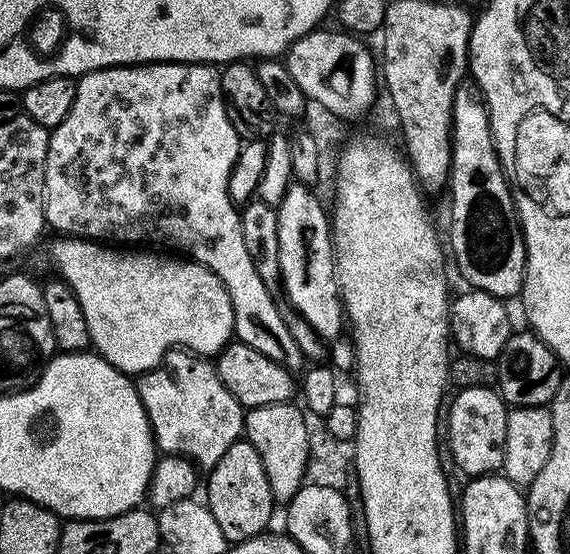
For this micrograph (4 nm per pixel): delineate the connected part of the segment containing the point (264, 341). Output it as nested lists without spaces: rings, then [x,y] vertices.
[[[157,62],[154,64],[137,64],[135,66],[113,66],[100,68],[97,72],[86,72],[76,80],[74,106],[70,106],[70,114],[58,127],[51,129],[46,154],[46,182],[44,183],[44,218],[49,229],[56,234],[78,236],[85,240],[97,242],[115,242],[120,246],[136,246],[139,240],[149,240],[152,244],[169,244],[177,248],[177,253],[191,258],[197,264],[203,264],[213,272],[224,284],[234,310],[234,336],[239,343],[258,350],[258,354],[266,354],[274,362],[278,362],[285,370],[293,370],[305,363],[304,355],[298,350],[294,337],[290,334],[286,322],[282,322],[280,304],[277,297],[269,294],[266,286],[262,286],[262,278],[258,278],[258,270],[254,270],[254,262],[246,250],[246,241],[242,238],[241,209],[233,204],[230,198],[230,174],[234,170],[234,162],[240,157],[242,137],[234,130],[230,118],[226,114],[224,95],[220,85],[220,72],[211,64],[177,64],[175,62]]]

